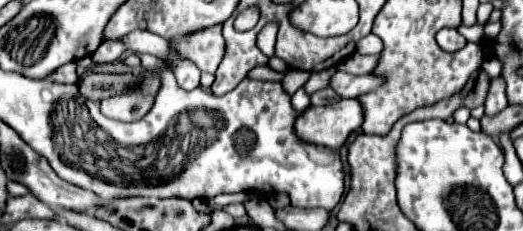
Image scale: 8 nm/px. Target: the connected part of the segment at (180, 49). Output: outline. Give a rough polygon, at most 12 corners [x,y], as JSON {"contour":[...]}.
{"contour":[[222,24],[170,40],[170,50],[214,74],[226,54]]}

